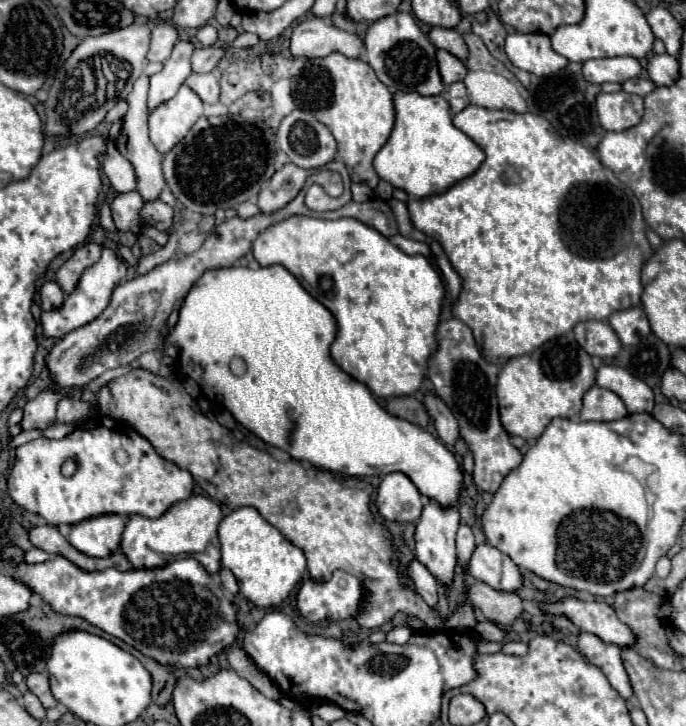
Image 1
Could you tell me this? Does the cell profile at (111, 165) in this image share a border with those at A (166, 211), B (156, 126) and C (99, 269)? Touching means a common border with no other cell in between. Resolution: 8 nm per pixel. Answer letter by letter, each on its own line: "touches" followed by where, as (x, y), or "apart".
A: apart
B: apart
C: apart

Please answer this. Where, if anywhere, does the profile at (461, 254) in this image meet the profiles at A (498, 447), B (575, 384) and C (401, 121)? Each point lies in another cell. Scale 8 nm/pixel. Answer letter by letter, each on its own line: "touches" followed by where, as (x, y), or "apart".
A: touches (476, 342)
B: touches (536, 348)
C: touches (468, 176)

